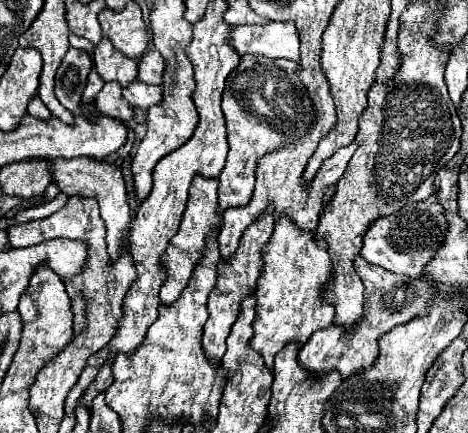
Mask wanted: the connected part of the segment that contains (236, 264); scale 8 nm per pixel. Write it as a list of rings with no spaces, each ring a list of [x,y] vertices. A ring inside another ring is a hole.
[[[268,212],[268,216],[260,216],[260,220],[256,220],[256,224],[248,226],[242,240],[240,240],[240,248],[236,250],[236,256],[232,256],[232,260],[218,262],[218,280],[214,290],[210,292],[208,298],[208,322],[204,324],[204,338],[202,338],[202,348],[210,360],[212,366],[218,366],[224,352],[226,352],[226,338],[230,334],[232,324],[238,318],[240,312],[240,304],[244,298],[252,296],[258,284],[258,276],[262,274],[262,248],[268,244],[270,236],[272,236],[272,228],[274,228],[274,220],[272,220],[272,212]]]

